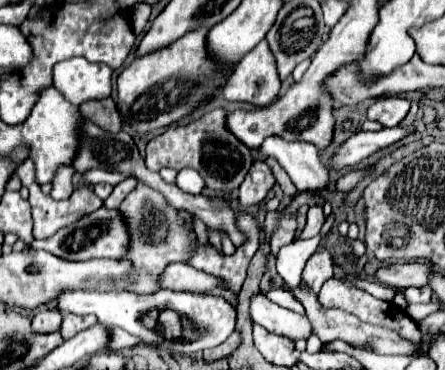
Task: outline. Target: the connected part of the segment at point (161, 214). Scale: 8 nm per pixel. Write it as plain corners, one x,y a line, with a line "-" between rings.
137,182
137,186
121,202
119,210
129,234
129,252
123,256
123,260
129,260
133,264
135,274
133,282
125,290
137,294
155,294
157,290
161,290
159,278
163,270
173,262
187,264
189,258
195,254
195,236
185,228
179,210
173,208
161,192
145,186
143,182

